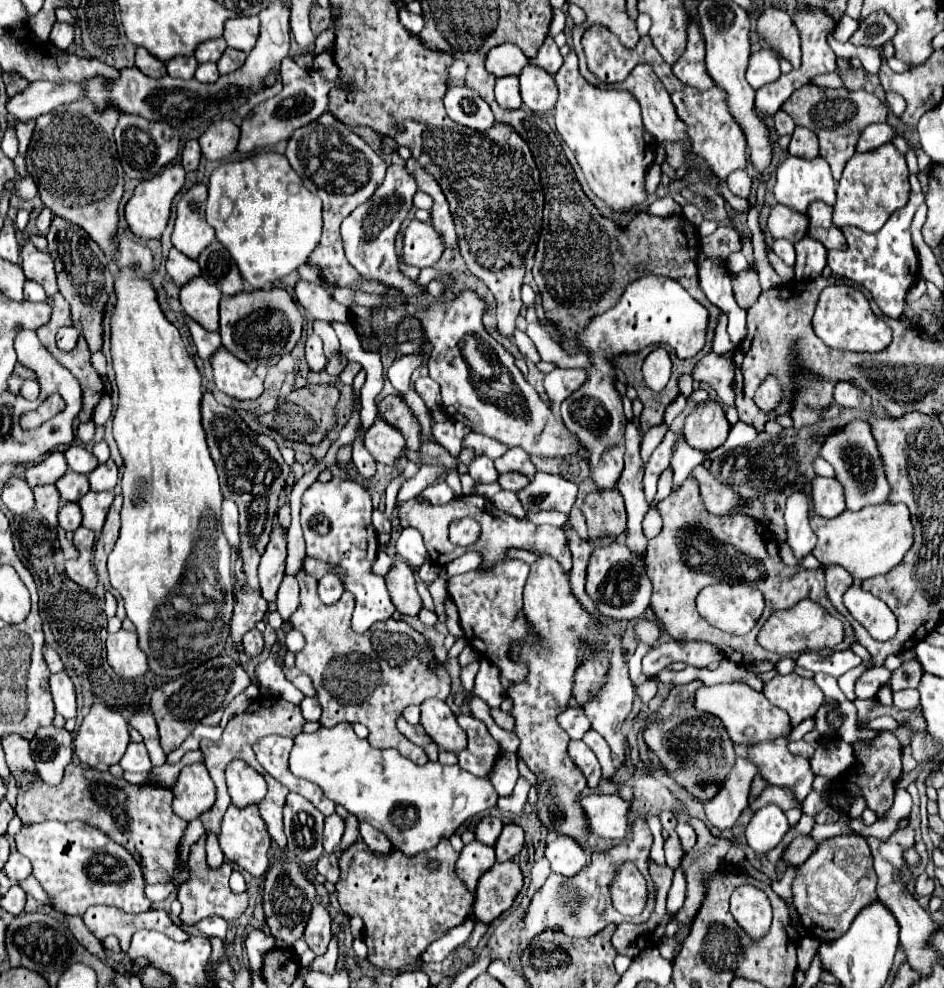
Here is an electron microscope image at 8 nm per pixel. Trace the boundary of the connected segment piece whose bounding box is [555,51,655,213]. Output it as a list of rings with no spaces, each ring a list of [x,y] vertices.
[[[571,51],[565,57],[563,67],[555,75],[555,81],[559,87],[559,99],[555,105],[555,127],[557,127],[559,135],[563,137],[563,141],[569,145],[569,149],[575,153],[577,163],[585,175],[591,191],[601,201],[605,201],[613,213],[625,213],[631,207],[641,205],[647,199],[645,175],[647,175],[651,163],[655,161],[655,141],[643,127],[639,103],[627,91],[619,93],[619,91],[607,91],[607,89],[597,89],[597,87],[589,85],[583,79],[583,75],[579,73],[575,51]]]

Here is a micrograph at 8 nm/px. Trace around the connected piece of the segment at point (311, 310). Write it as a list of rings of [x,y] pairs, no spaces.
[[[299,281],[295,285],[295,295],[297,295],[297,301],[305,307],[309,317],[337,321],[337,323],[349,321],[349,309],[345,305],[339,305],[337,301],[333,301],[331,295],[325,291],[325,287],[319,283]]]

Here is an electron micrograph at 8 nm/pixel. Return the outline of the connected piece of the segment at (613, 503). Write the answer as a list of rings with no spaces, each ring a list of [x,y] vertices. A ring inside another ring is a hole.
[[[617,489],[593,491],[583,501],[583,515],[591,535],[609,531],[613,535],[625,533],[625,505]]]

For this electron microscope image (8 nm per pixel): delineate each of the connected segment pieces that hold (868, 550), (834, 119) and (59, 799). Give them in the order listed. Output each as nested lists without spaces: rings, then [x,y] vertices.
[[[881,503],[873,507],[863,507],[855,513],[843,511],[843,515],[835,519],[815,515],[811,517],[811,527],[819,539],[813,549],[813,555],[819,559],[819,563],[825,567],[841,565],[853,575],[855,583],[889,573],[903,561],[905,553],[913,545],[913,525],[909,509],[903,503]]]
[[[813,83],[797,89],[783,103],[783,109],[795,119],[797,125],[809,127],[819,137],[821,157],[831,165],[835,181],[839,181],[845,163],[853,157],[861,131],[871,123],[887,121],[887,107],[877,99],[877,95],[867,93],[863,89],[859,89],[859,91],[825,89],[825,87],[817,87]]]
[[[67,765],[63,781],[57,787],[45,785],[45,781],[39,781],[33,785],[29,791],[21,791],[17,797],[17,807],[15,807],[17,817],[23,821],[23,825],[33,825],[41,823],[47,819],[57,819],[57,821],[73,821],[81,819],[97,829],[101,829],[105,835],[109,835],[113,841],[123,845],[141,865],[141,871],[145,875],[145,883],[155,885],[155,883],[173,883],[179,887],[189,879],[189,867],[181,867],[179,859],[179,843],[185,833],[187,821],[179,819],[173,809],[171,809],[171,791],[167,789],[157,789],[149,783],[145,785],[131,785],[123,777],[113,777],[109,771],[97,771],[97,769],[83,769],[81,765]]]

